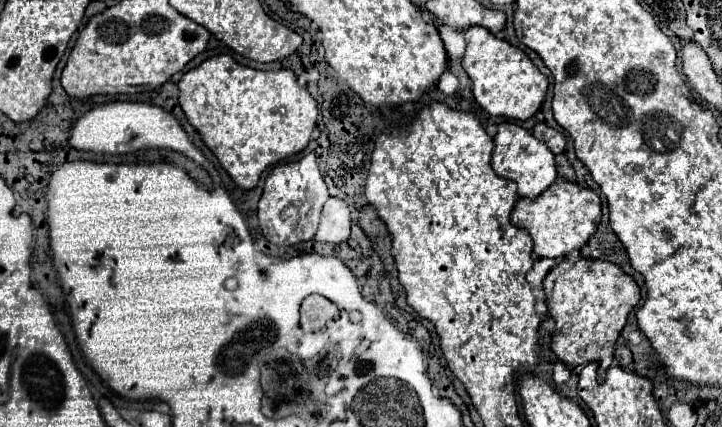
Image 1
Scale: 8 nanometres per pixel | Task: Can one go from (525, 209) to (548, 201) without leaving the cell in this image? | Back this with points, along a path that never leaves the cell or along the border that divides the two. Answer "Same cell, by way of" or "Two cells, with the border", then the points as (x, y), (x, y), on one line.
Same cell, by way of (538, 209)

